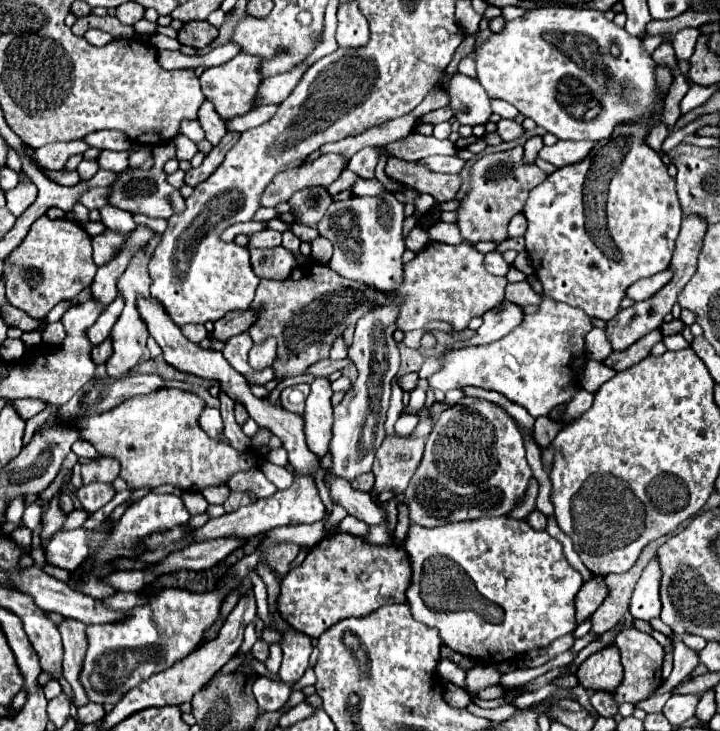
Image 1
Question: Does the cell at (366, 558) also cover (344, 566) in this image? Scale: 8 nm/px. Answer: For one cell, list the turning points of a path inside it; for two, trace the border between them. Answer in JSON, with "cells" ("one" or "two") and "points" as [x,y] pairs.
{"cells":"one","points":[[352,555]]}

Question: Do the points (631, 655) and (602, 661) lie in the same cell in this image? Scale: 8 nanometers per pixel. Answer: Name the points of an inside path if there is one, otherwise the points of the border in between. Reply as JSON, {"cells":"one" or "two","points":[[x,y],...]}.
{"cells":"two","points":[[612,694],[623,679],[621,653],[616,644],[613,643]]}

